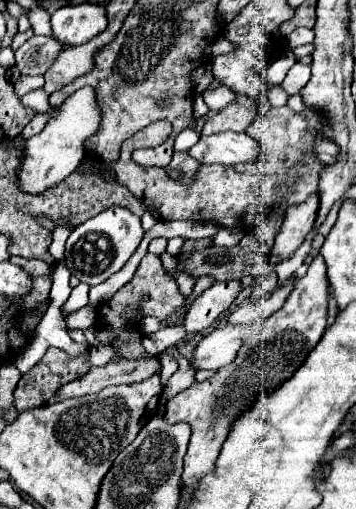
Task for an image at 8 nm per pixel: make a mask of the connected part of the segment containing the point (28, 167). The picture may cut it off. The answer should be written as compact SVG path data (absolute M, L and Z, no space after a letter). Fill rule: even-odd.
M92 87L78 89L60 107L52 107L48 103L44 89L30 91L22 97L22 105L36 107L38 111L48 111L48 115L50 115L46 127L38 135L34 135L26 141L26 157L18 171L20 189L24 189L26 193L40 193L46 187L60 183L64 177L68 177L72 173L72 169L76 169L80 165L80 161L84 159L86 139L90 139L90 135L96 135L100 129L102 111L100 111L100 105L96 103L96 91Z

